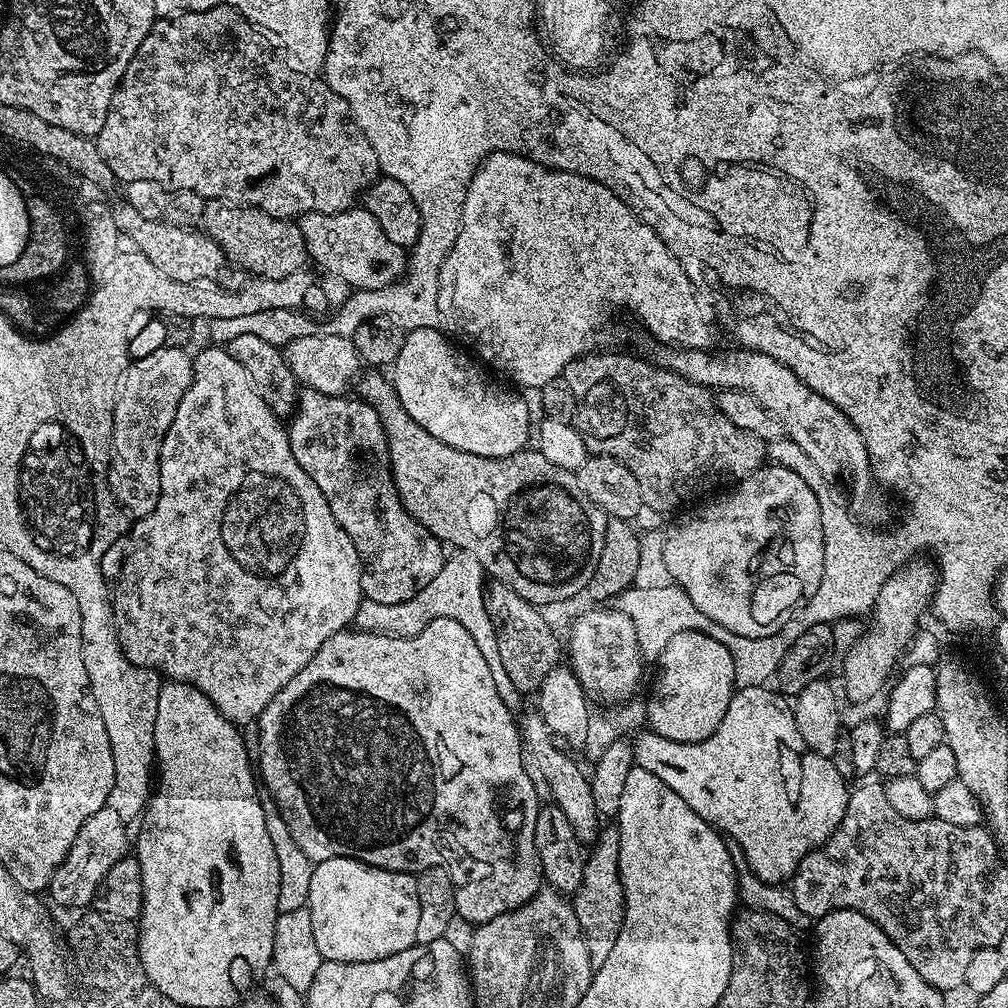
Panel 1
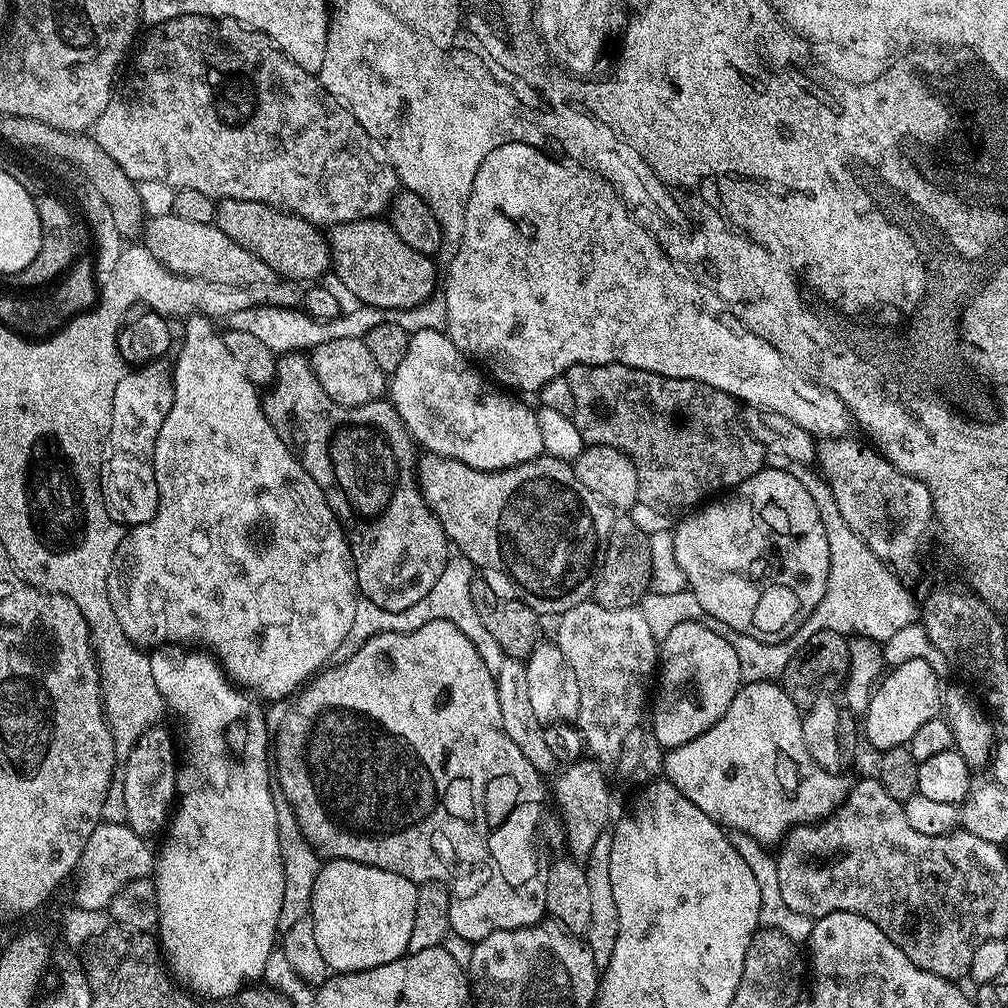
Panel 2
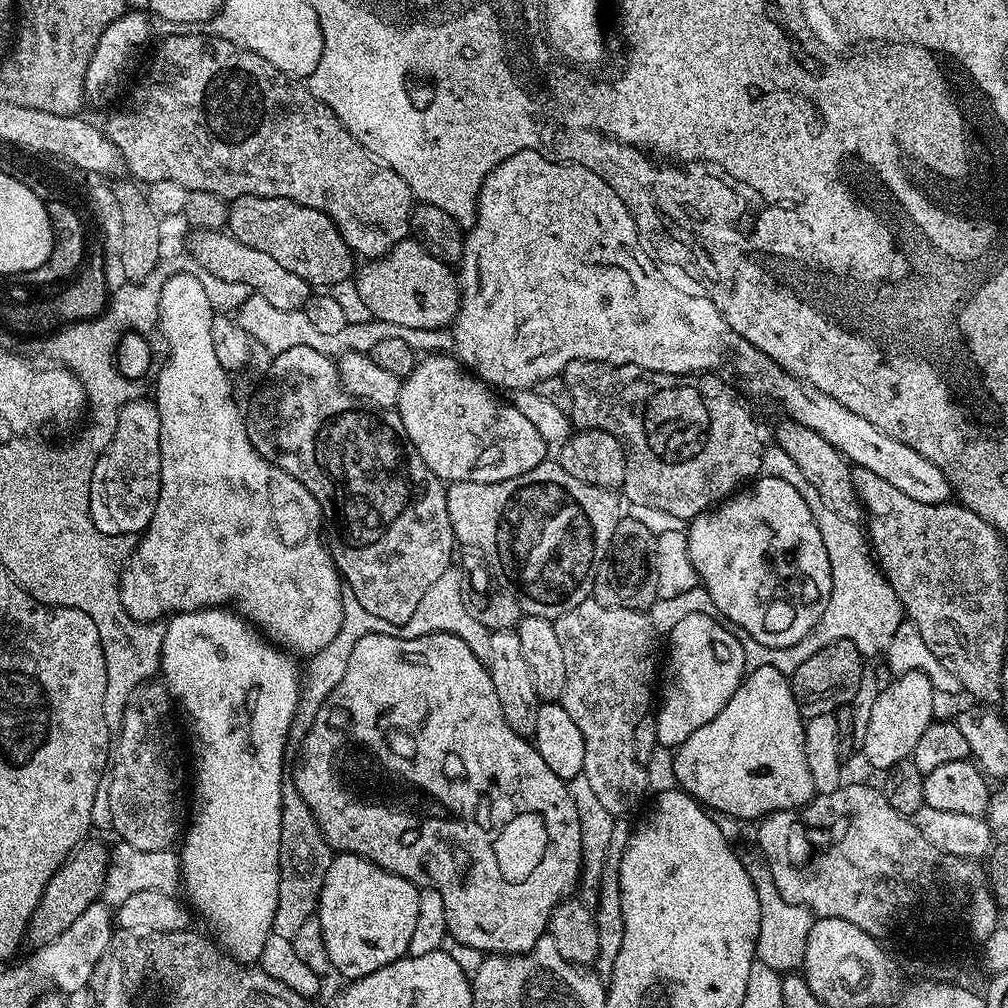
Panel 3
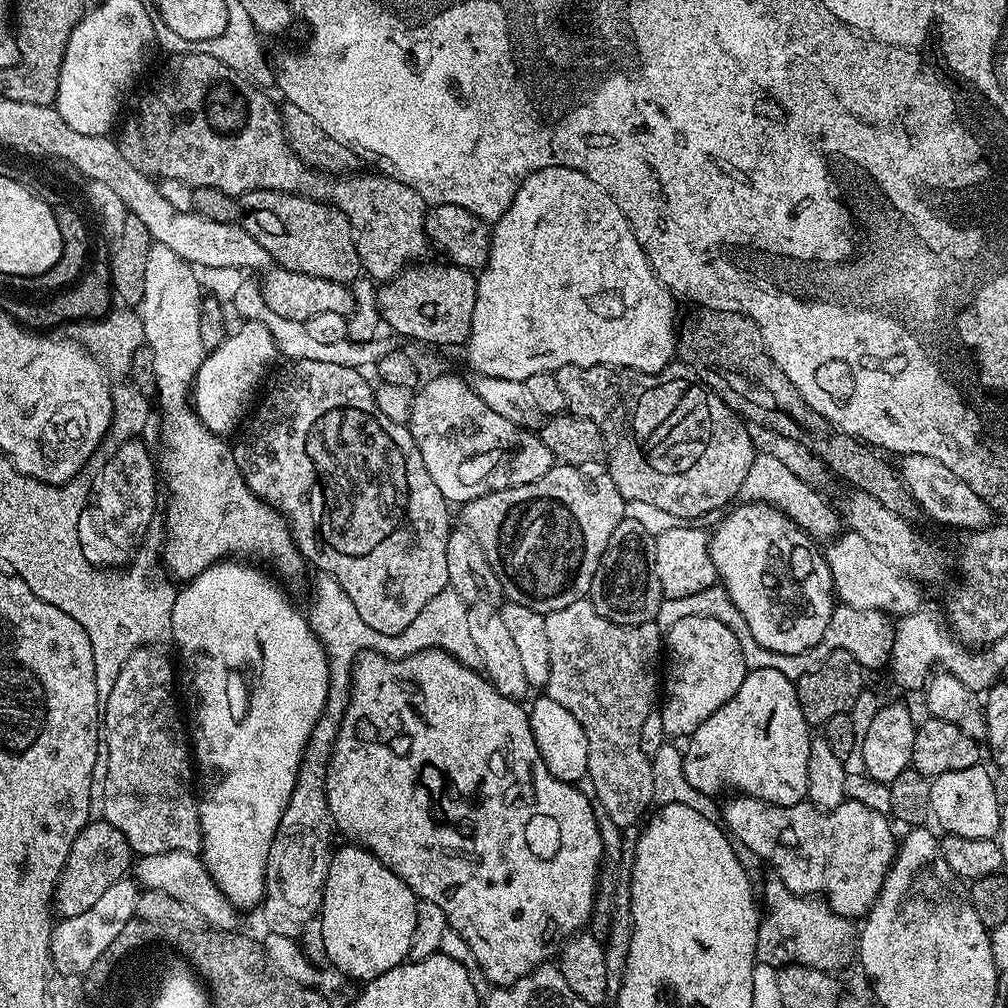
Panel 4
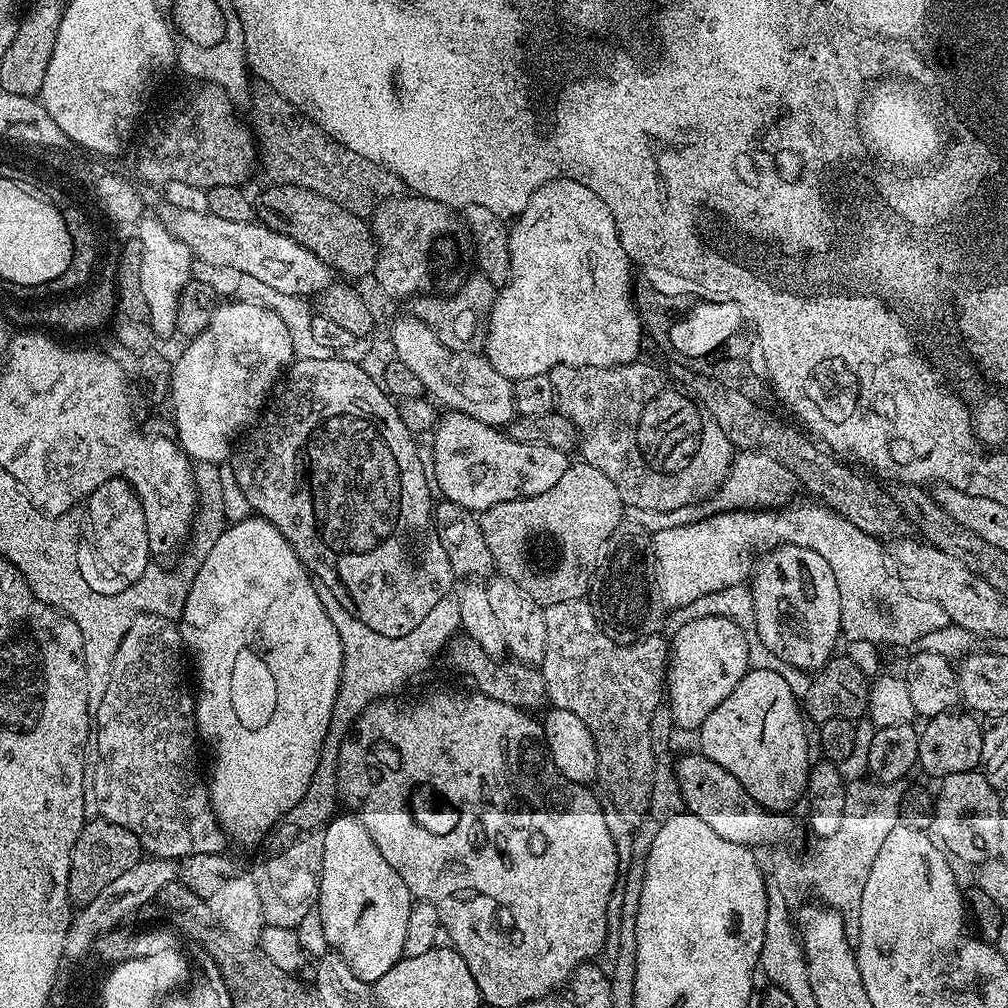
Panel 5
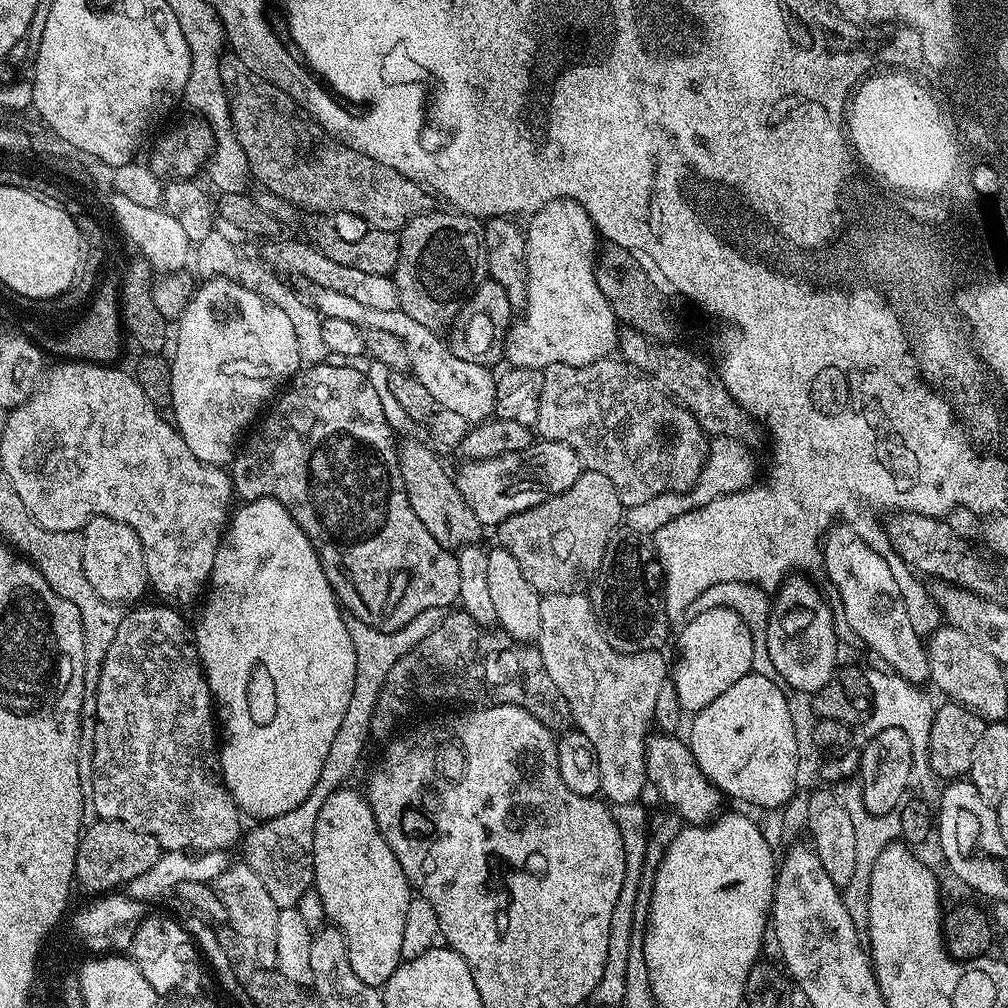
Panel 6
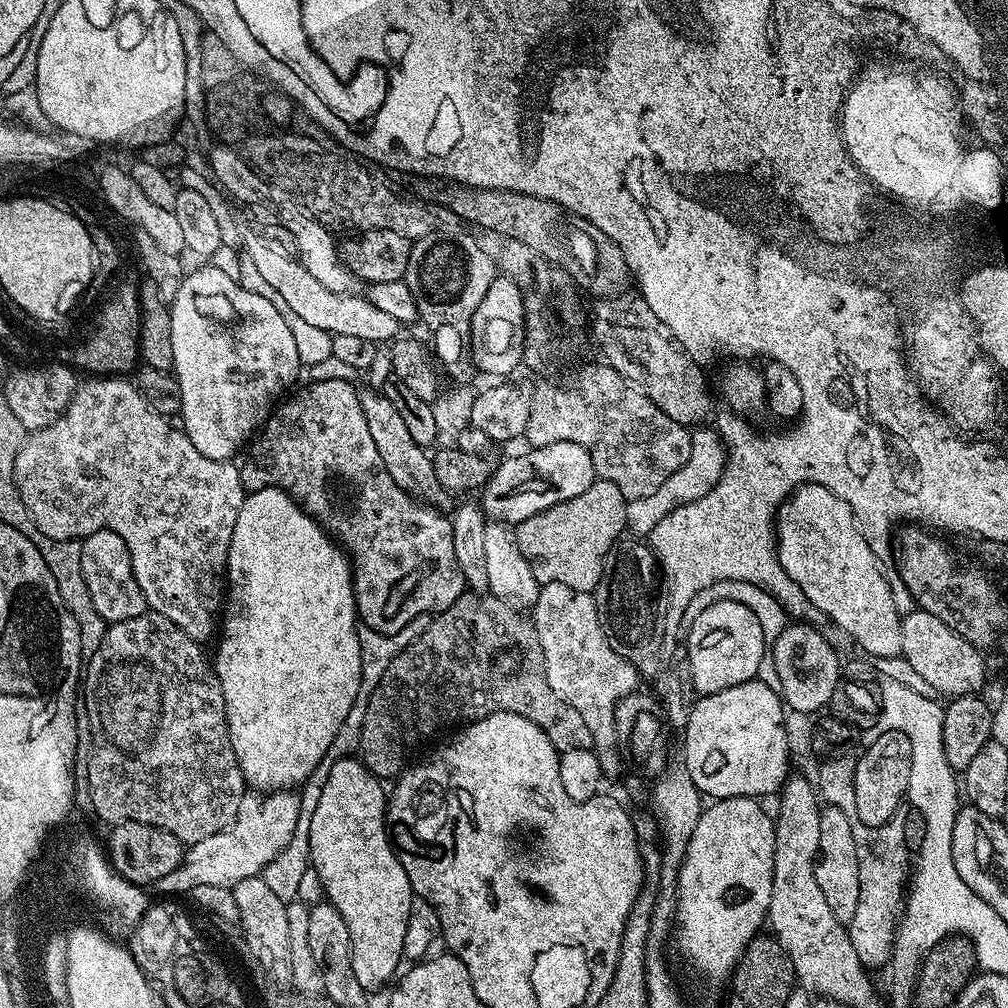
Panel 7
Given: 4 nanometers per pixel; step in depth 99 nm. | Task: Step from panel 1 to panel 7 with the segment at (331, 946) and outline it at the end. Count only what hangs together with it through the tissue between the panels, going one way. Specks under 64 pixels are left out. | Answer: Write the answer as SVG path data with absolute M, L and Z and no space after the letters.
M345 758L330 766L330 774L322 786L318 806L314 806L314 814L310 818L308 835L310 867L322 882L327 903L333 904L346 921L346 930L350 930L354 978L358 978L358 986L366 990L380 988L388 979L391 981L397 975L396 967L402 964L404 955L406 918L410 918L410 902L414 895L410 878L406 878L406 870L402 870L402 862L392 847L387 810L388 796L380 777L372 773L363 760Z

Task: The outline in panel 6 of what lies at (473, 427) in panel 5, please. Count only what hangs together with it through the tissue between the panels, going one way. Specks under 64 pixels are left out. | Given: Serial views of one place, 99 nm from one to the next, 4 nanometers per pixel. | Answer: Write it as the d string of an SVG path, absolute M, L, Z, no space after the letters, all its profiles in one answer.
M540 440L521 452L464 462L454 479L462 498L466 498L466 506L474 510L474 518L478 518L480 525L495 526L530 506L546 502L546 498L554 494L562 494L562 490L570 490L581 471L578 454L574 454L570 446L553 440Z

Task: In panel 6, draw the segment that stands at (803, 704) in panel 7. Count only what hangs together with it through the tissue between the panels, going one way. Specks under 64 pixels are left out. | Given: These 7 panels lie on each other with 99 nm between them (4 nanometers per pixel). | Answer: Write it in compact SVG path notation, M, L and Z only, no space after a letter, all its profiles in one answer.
M795 576L785 579L771 601L766 646L777 670L777 677L789 689L792 687L796 692L814 694L822 690L826 682L830 682L838 667L836 624L832 621L832 612L823 594L810 581Z

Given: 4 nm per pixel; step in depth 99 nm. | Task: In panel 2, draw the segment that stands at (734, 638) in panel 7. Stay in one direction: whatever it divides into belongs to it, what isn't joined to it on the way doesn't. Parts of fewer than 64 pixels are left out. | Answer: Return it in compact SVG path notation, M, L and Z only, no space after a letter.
M696 620L674 626L674 630L663 636L658 644L658 687L650 708L651 739L667 750L698 738L698 734L706 734L706 730L726 714L740 687L738 654L734 654L734 646L730 646L722 634L714 634L714 630Z

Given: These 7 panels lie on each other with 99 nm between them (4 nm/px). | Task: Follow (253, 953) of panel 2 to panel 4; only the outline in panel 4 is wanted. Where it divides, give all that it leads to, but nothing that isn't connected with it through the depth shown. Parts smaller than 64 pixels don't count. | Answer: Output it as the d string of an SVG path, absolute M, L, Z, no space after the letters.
M229 558L226 560L220 560L217 564L211 564L206 570L202 570L202 574L198 574L193 580L187 581L177 591L176 601L174 602L174 614L172 615L172 634L170 637L171 643L176 643L180 647L180 664L184 667L184 676L182 672L182 692L188 695L188 708L186 704L186 712L190 717L190 744L194 749L194 760L198 765L198 772L204 775L204 788L205 792L202 792L203 799L199 801L200 806L200 825L202 826L202 838L204 839L202 845L202 859L204 864L208 868L208 872L214 878L214 882L222 890L222 894L226 894L226 898L231 904L235 904L237 909L244 910L244 908L252 908L261 903L264 899L264 875L266 874L266 866L268 865L268 859L270 858L270 846L274 842L274 834L278 830L278 822L282 822L282 814L286 810L286 806L290 802L290 794L294 794L294 786L298 782L298 774L300 773L300 763L304 757L304 751L308 745L308 739L312 737L312 731L314 726L318 722L318 718L322 714L322 710L326 706L326 694L328 693L328 655L324 653L324 646L321 644L320 639L315 634L315 631L310 623L309 617L304 616L295 608L294 605L288 601L288 596L263 572L260 568L255 568L255 563L241 562L236 558Z

